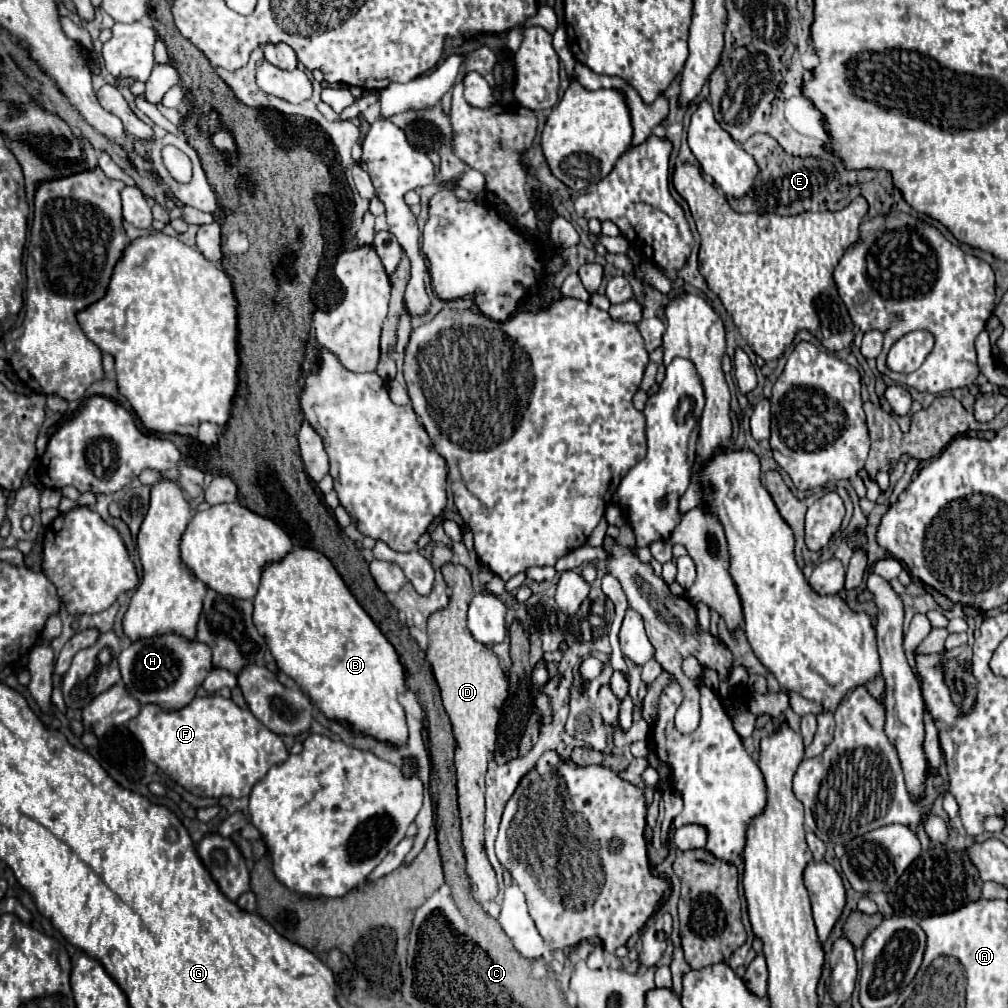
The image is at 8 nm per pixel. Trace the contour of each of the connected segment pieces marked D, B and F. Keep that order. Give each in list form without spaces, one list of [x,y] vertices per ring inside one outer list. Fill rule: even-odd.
[[[444,564],[444,580],[452,590],[450,604],[428,618],[428,650],[426,658],[432,664],[436,682],[442,692],[444,708],[450,716],[458,748],[454,754],[457,778],[457,800],[460,804],[462,846],[466,854],[466,870],[472,884],[472,896],[478,902],[498,896],[496,872],[484,852],[484,792],[488,762],[494,756],[500,708],[508,698],[508,680],[500,668],[498,656],[482,642],[470,636],[466,626],[466,610],[474,596],[470,572],[464,566]]]
[[[294,548],[282,560],[262,570],[260,588],[254,596],[254,626],[264,636],[278,668],[288,674],[328,718],[344,720],[352,724],[354,730],[396,746],[406,744],[408,728],[404,708],[398,702],[398,694],[406,690],[406,682],[398,654],[322,552]]]
[[[198,696],[184,708],[172,712],[166,712],[158,704],[144,704],[140,714],[130,720],[128,728],[142,744],[144,756],[150,762],[154,762],[188,792],[206,798],[248,796],[274,764],[282,764],[288,758],[288,750],[276,732],[272,732],[260,720],[256,720],[248,708],[240,708],[238,704],[222,696]]]

